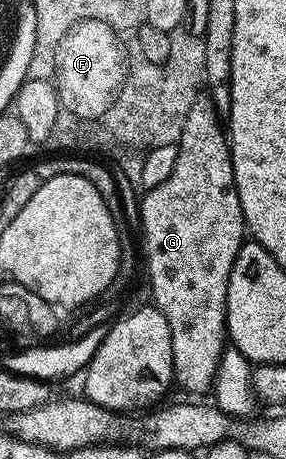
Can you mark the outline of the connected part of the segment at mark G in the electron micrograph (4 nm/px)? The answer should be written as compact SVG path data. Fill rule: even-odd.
M195 100L185 117L185 131L181 131L178 146L177 163L169 179L142 194L139 217L143 220L143 249L147 252L147 277L151 280L150 300L165 315L171 332L174 384L187 393L203 393L215 384L217 367L228 340L227 288L233 263L245 240L245 222L235 186L229 137L210 100Z

